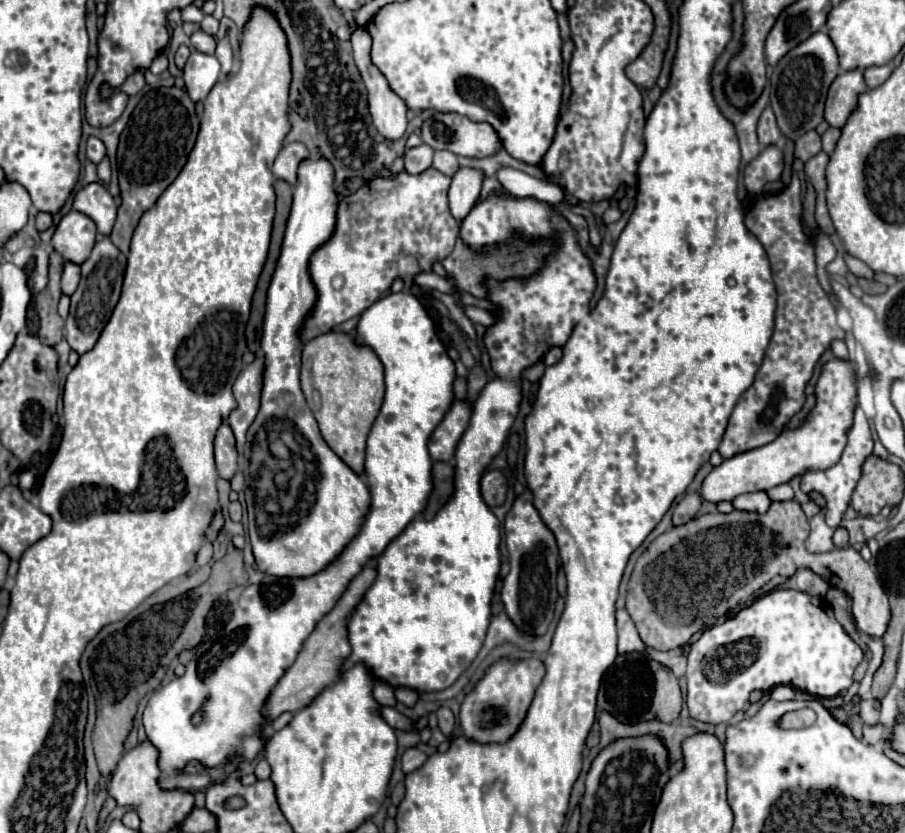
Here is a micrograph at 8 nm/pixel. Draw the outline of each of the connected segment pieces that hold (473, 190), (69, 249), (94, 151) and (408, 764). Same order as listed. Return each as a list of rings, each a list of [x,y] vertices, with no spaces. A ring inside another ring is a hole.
[[[459,169],[453,175],[453,183],[449,189],[449,209],[457,221],[463,221],[473,209],[481,191],[481,181],[483,173],[475,169]]]
[[[69,211],[67,215],[61,217],[51,245],[55,247],[57,253],[61,253],[67,261],[73,261],[81,265],[85,261],[95,245],[95,235],[97,227],[95,221],[79,211]]]
[[[89,137],[89,141],[87,141],[87,157],[89,157],[93,163],[99,163],[99,161],[105,157],[105,145],[103,145],[101,139]]]
[[[407,749],[405,753],[403,753],[403,757],[401,757],[401,765],[403,765],[403,773],[411,773],[411,771],[415,771],[415,769],[419,769],[423,763],[425,763],[425,759],[427,759],[427,755],[423,753],[423,751],[419,751],[419,749]]]

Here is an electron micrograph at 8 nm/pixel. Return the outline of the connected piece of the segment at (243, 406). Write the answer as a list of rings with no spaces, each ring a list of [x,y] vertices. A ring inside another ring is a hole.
[[[255,359],[249,363],[235,379],[233,395],[237,399],[237,409],[229,415],[229,425],[237,439],[239,453],[247,440],[249,425],[253,423],[259,411],[259,395],[261,395],[261,373],[263,373],[263,359]]]

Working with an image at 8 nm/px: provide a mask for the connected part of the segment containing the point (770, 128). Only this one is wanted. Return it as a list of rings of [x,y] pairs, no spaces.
[[[767,107],[763,117],[759,119],[759,137],[761,137],[761,143],[763,145],[771,145],[773,143],[773,133],[777,133],[775,129],[775,115],[771,113],[771,109]]]

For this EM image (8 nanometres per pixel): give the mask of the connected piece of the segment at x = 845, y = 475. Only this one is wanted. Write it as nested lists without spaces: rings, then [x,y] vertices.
[[[857,407],[853,425],[847,431],[847,445],[845,445],[845,451],[843,451],[839,463],[829,467],[829,469],[807,471],[801,476],[800,487],[803,492],[809,494],[816,491],[825,497],[825,501],[827,501],[825,519],[827,519],[829,527],[839,527],[839,523],[841,523],[841,519],[843,519],[843,515],[849,507],[851,493],[853,493],[853,489],[855,489],[855,485],[861,477],[861,465],[867,459],[867,455],[871,455],[871,451],[873,451],[873,439],[871,439],[871,431],[869,431],[869,425],[867,425],[867,417],[861,411],[861,407]]]

